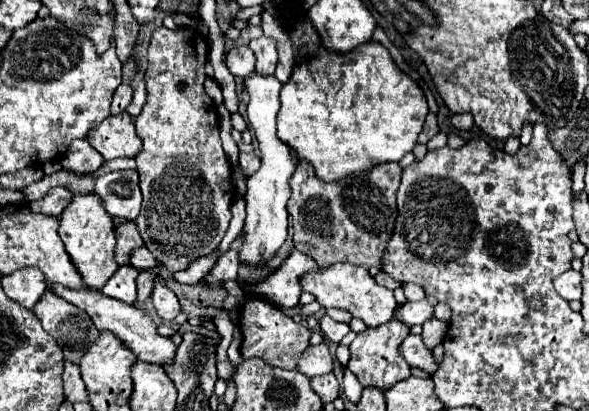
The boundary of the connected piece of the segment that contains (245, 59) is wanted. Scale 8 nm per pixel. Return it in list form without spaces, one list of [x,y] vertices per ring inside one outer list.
[[[239,45],[227,53],[225,65],[235,77],[245,77],[251,71],[255,71],[255,55],[247,45]]]

